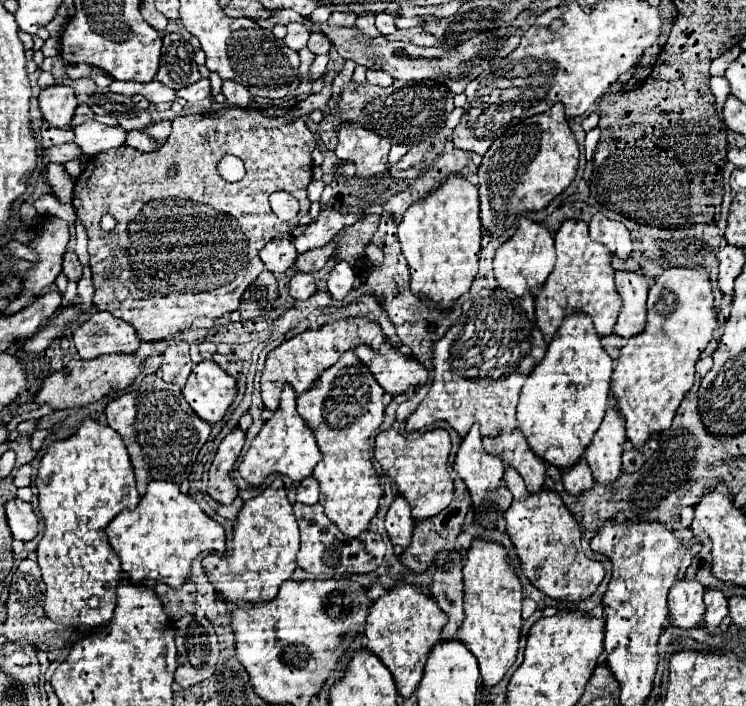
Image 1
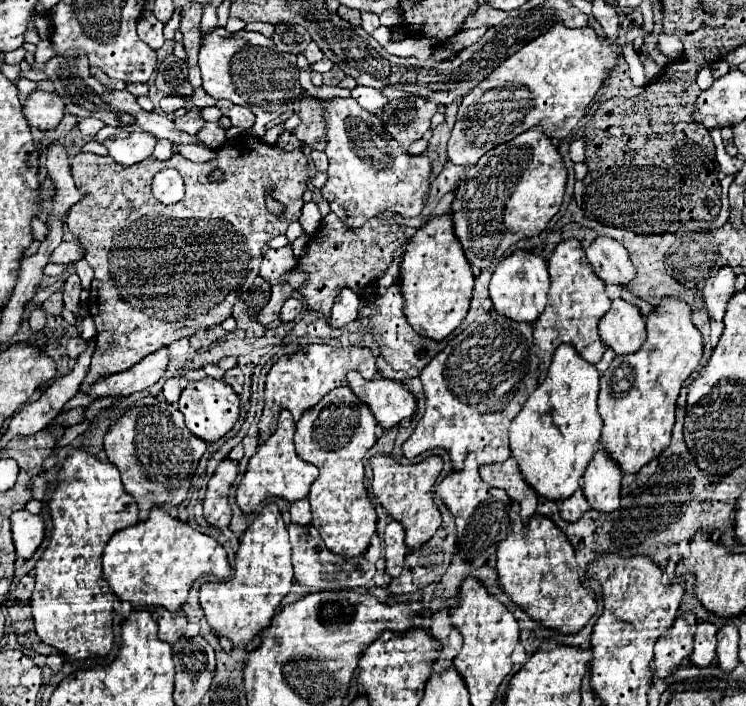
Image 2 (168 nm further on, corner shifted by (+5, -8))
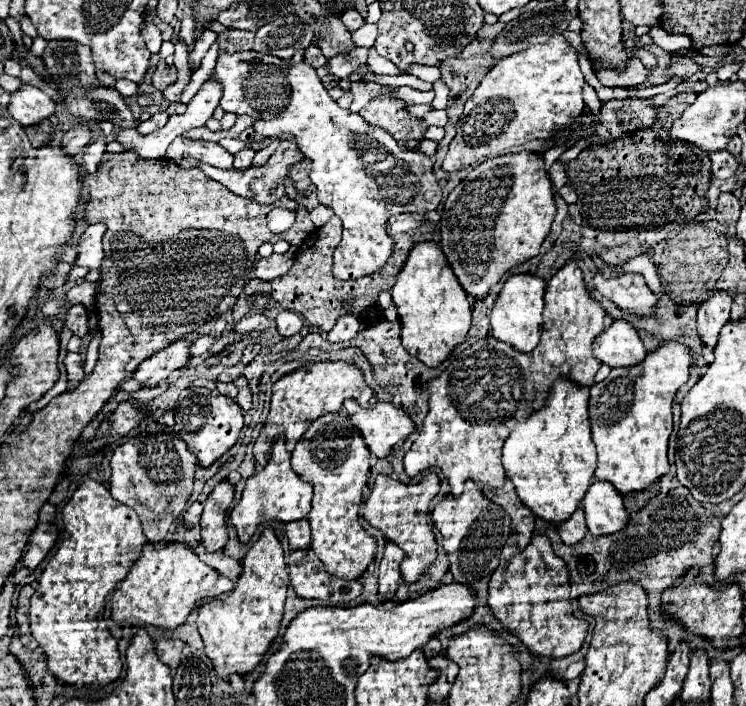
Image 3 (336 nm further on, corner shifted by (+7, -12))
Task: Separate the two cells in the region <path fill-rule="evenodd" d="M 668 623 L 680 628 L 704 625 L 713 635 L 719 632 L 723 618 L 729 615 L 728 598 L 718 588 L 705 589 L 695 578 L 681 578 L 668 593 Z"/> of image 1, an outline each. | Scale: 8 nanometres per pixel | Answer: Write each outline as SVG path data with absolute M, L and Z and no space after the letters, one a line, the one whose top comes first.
M681 578L675 581L668 593L668 623L684 629L703 624L706 612L705 590L703 584L695 578Z
M709 588L704 592L706 612L703 623L713 635L719 632L723 618L729 615L728 598L718 588Z

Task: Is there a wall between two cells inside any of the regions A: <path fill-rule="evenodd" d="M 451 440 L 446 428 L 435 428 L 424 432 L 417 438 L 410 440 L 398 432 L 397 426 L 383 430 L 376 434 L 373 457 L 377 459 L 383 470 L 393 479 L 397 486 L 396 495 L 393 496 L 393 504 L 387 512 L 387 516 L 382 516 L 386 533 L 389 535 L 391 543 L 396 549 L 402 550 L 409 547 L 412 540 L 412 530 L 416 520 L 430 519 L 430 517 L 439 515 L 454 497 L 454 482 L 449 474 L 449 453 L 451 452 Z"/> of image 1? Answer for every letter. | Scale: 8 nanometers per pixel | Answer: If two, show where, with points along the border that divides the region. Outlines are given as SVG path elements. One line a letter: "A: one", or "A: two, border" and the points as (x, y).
A: two, border (396, 495), (401, 495), (406, 500), (411, 510), (411, 516), (416, 519)

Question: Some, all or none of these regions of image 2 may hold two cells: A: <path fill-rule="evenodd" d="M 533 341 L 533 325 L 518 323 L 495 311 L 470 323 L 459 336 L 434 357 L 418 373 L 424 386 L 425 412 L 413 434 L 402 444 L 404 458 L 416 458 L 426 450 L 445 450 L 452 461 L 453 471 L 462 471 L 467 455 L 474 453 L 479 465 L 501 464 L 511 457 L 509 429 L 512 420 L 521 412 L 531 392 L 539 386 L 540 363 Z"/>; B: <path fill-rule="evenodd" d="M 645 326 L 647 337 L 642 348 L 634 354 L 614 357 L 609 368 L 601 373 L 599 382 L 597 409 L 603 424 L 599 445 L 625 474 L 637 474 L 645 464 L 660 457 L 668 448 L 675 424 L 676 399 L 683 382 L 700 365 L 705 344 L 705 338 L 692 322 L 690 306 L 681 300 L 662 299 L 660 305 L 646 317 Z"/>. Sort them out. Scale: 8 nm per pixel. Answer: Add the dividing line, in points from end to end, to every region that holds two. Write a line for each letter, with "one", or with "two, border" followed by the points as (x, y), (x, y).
A: one
B: one

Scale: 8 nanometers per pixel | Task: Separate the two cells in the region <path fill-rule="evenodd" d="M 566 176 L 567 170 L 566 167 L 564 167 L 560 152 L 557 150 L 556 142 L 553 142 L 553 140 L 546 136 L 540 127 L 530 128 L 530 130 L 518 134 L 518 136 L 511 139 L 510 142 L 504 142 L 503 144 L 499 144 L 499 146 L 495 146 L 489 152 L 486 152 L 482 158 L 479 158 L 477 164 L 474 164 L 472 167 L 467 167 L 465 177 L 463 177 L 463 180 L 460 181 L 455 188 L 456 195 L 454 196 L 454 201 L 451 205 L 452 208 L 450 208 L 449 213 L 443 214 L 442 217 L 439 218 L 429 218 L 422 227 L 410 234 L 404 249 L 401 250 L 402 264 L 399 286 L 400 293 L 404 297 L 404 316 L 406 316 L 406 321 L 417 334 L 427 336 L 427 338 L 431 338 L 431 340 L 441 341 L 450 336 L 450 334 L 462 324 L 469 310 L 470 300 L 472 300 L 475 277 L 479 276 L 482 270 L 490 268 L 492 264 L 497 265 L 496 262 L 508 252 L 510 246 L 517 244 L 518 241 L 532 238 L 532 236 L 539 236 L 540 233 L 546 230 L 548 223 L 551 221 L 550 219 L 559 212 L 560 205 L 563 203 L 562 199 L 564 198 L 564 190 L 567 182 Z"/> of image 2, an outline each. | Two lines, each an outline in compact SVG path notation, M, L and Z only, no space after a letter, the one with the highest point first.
M540 127L530 128L510 142L495 146L479 158L477 164L467 167L465 177L455 188L456 195L449 213L454 234L462 245L474 277L479 276L482 270L490 268L492 264L497 265L496 262L508 252L510 246L532 236L539 236L546 230L550 219L559 212L563 203L566 176L567 170L557 150L556 142L546 136Z
M451 213L443 214L442 217L431 217L418 230L410 234L410 237L401 250L402 264L400 274L400 293L404 297L404 316L411 328L431 340L444 340L462 324L472 300L475 277L472 273L470 263L454 234L451 222Z

